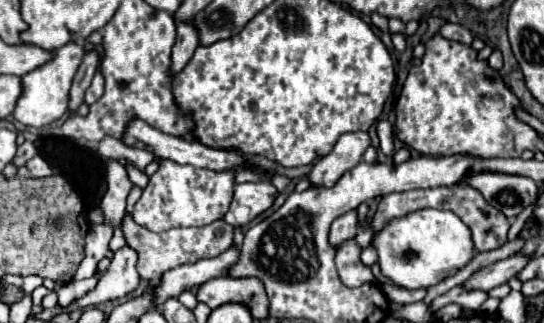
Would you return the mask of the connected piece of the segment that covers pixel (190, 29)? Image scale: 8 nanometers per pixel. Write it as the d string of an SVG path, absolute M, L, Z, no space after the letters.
M180 22L178 36L176 36L176 42L172 46L172 56L170 56L172 58L170 76L176 76L186 66L186 62L192 58L196 48L198 48L198 34L196 34L192 22L188 22L188 24Z

